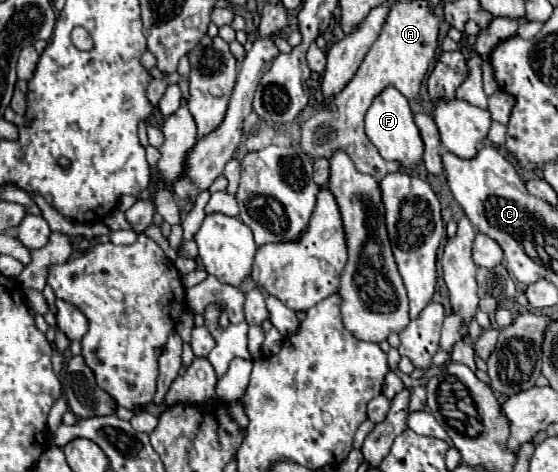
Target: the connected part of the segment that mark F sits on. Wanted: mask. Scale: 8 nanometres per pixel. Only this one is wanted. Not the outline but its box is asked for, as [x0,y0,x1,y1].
[365,86,423,168]

